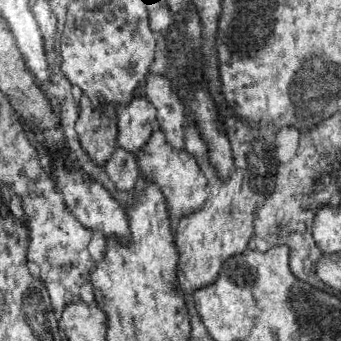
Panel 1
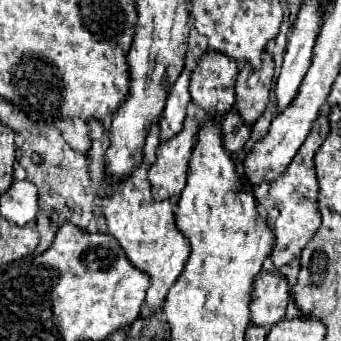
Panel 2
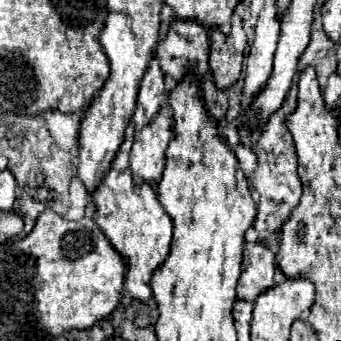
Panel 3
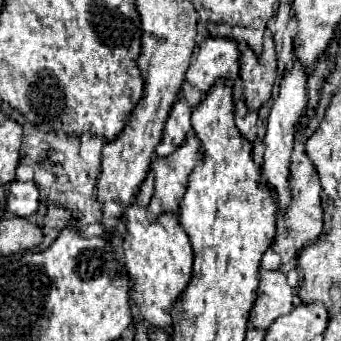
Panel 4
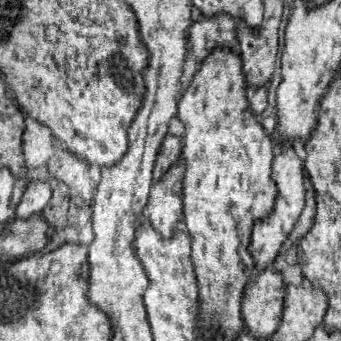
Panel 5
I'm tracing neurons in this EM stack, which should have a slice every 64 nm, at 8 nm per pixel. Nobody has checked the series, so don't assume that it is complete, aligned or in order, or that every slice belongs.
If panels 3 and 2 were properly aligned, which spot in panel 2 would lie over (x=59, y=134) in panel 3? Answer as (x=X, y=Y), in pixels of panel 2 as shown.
(x=83, y=150)

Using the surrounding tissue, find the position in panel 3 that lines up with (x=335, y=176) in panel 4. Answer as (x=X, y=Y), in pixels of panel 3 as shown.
(x=312, y=144)

